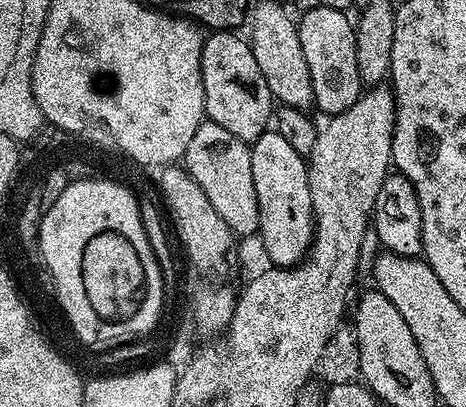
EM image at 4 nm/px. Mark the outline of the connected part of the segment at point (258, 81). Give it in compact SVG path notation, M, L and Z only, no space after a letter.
M212 31L200 47L200 70L204 88L204 111L207 120L226 127L230 135L253 143L269 128L274 117L274 100L265 76L254 59L249 42L236 31Z

